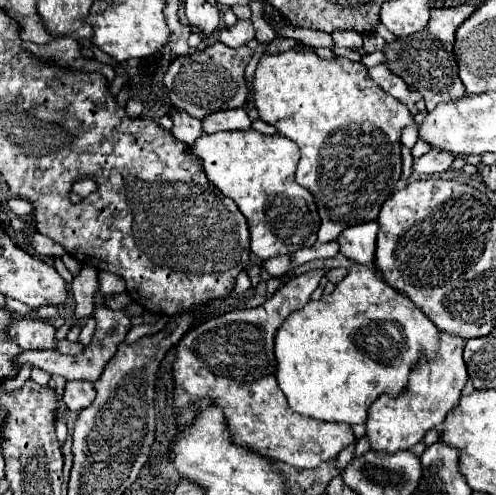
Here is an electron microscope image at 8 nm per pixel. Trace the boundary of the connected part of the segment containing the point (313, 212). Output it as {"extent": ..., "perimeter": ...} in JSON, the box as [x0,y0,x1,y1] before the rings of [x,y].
{"extent":[187,129,319,259],"perimeter":[[[255,129],[201,135],[187,153],[197,157],[207,179],[231,197],[245,215],[251,233],[251,251],[259,259],[291,255],[317,241],[319,213],[311,191],[295,183],[299,147],[283,135],[263,135]]]}

